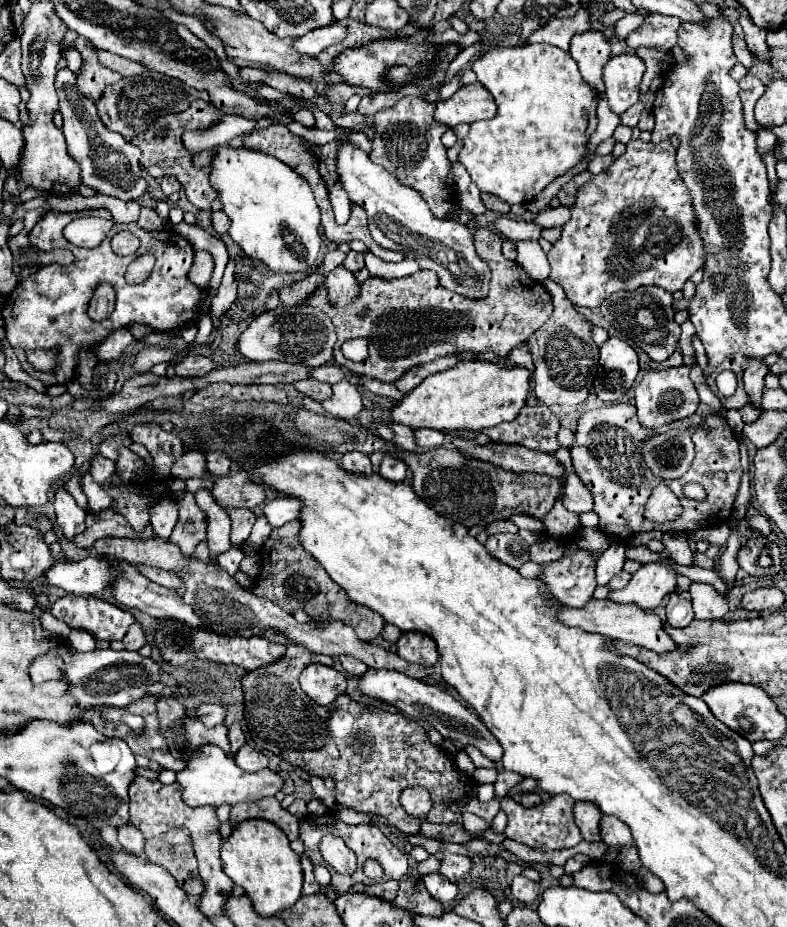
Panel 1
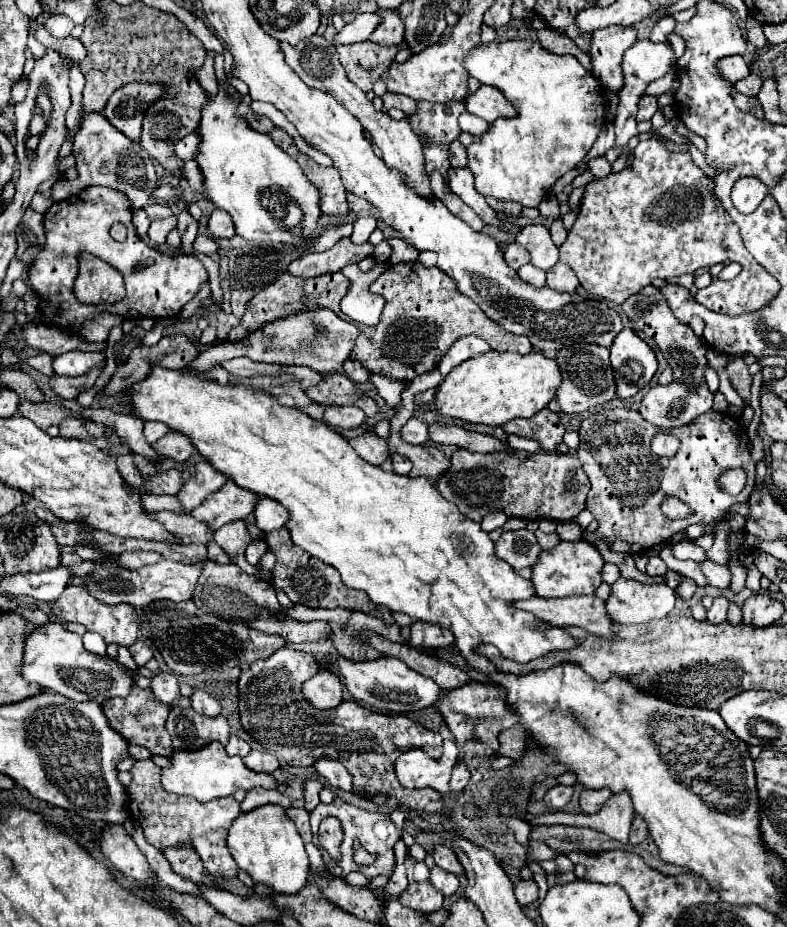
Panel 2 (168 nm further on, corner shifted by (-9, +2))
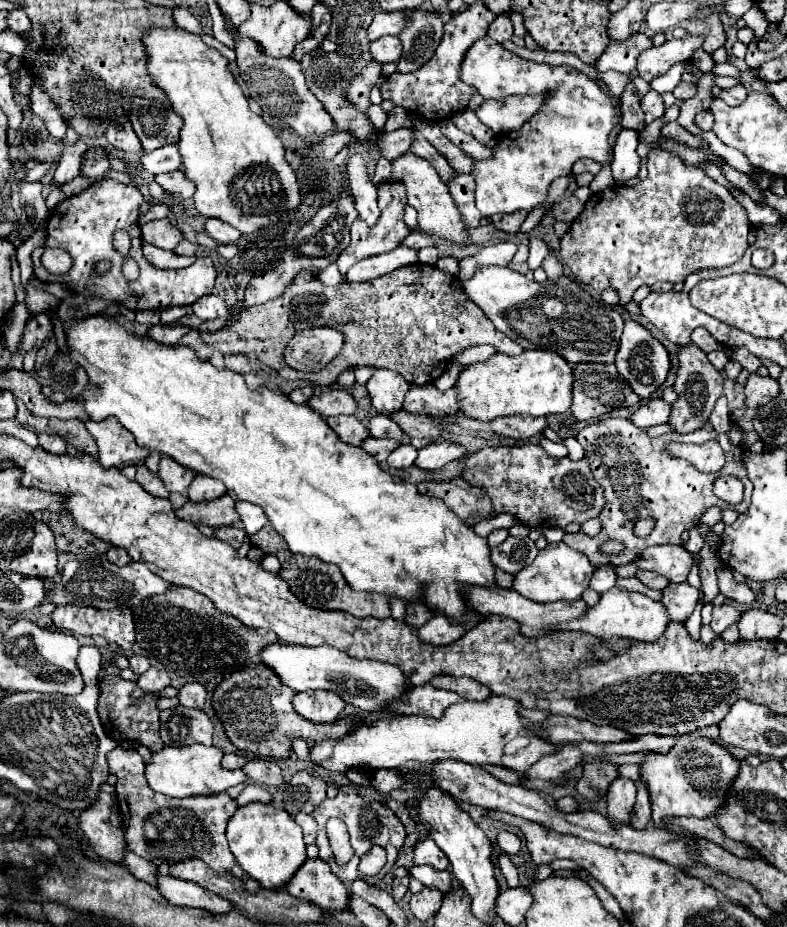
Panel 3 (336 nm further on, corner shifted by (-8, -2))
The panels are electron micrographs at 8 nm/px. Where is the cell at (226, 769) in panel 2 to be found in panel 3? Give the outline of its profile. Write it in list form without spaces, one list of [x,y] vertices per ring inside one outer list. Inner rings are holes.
[[[192,744],[188,748],[166,746],[158,754],[152,754],[150,764],[146,764],[146,780],[150,788],[164,796],[188,798],[188,796],[214,796],[226,792],[236,784],[246,784],[248,776],[242,770],[226,770],[220,764],[222,752],[214,746]]]

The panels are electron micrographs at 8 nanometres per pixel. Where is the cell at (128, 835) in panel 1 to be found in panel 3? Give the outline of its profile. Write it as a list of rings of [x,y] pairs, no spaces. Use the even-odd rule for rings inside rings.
[[[126,852],[124,862],[126,862],[126,868],[128,868],[138,880],[144,880],[144,882],[156,886],[156,876],[160,876],[160,868],[158,868],[154,862],[144,860],[144,858],[136,856],[134,852]]]

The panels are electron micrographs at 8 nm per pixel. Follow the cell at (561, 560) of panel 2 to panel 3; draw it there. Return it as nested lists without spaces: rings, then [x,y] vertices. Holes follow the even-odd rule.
[[[556,542],[556,544],[548,544],[544,550],[540,550],[536,560],[528,568],[524,568],[522,572],[516,574],[512,590],[516,590],[518,594],[522,594],[528,600],[544,602],[544,604],[556,602],[556,600],[578,600],[582,596],[582,592],[590,586],[592,572],[594,570],[592,570],[588,556],[572,550],[564,542]]]

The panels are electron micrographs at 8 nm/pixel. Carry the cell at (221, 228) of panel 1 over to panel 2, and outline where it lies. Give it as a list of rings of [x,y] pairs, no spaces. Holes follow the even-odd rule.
[[[213,210],[211,218],[207,222],[207,228],[209,228],[209,234],[213,234],[215,238],[231,238],[231,236],[235,236],[233,220],[229,220],[229,214],[221,212],[221,210]]]

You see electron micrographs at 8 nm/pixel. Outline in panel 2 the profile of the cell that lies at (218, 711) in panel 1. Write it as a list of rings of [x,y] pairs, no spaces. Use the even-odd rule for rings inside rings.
[[[193,688],[193,694],[189,696],[189,700],[191,700],[191,708],[197,714],[203,714],[203,716],[219,716],[221,714],[221,704],[201,688]]]

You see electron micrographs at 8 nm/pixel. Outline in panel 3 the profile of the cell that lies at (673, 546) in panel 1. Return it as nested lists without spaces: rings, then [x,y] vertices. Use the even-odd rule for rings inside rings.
[[[722,564],[716,570],[716,574],[718,574],[718,588],[726,598],[742,602],[742,604],[754,604],[754,592],[746,584],[738,584],[728,566]]]

